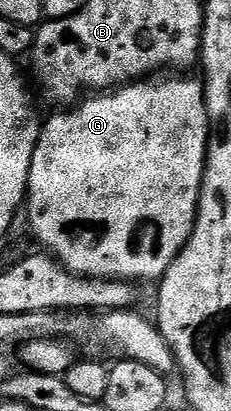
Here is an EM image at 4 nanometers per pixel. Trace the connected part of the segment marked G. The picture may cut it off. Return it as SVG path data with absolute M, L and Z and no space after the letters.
M148 76L106 92L92 93L87 96L91 98L84 97L82 101L70 108L60 109L63 110L60 114L55 114L48 122L44 121L42 123L39 139L33 152L31 167L29 168L25 214L27 210L27 222L31 225L36 240L44 246L40 247L73 274L80 274L83 278L106 278L108 280L122 280L132 284L140 284L139 282L155 284L162 278L163 273L169 268L169 264L173 264L175 257L182 252L191 235L192 228L195 226L199 188L205 170L205 160L207 159L209 123L207 109L203 103L203 83L198 77L163 77L167 76Z

